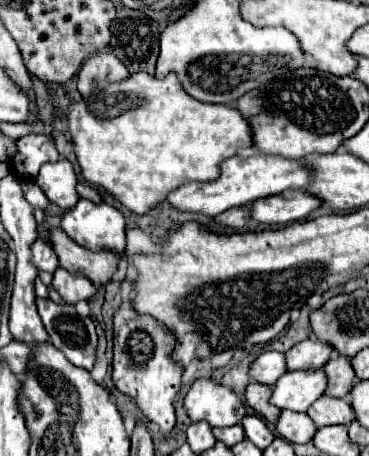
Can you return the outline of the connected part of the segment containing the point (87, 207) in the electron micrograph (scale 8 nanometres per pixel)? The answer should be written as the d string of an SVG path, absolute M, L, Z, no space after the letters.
M78 200L60 222L60 228L80 246L88 250L114 248L124 250L124 216L110 204L92 204L90 200Z

